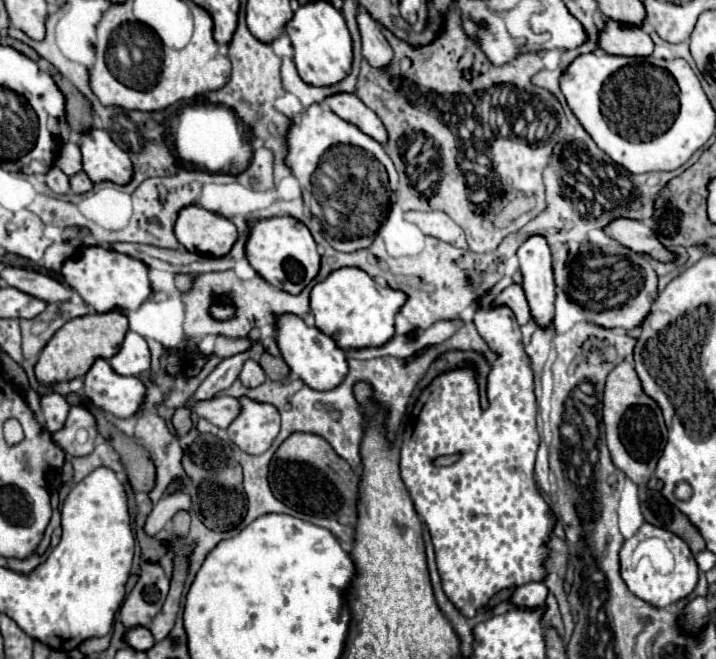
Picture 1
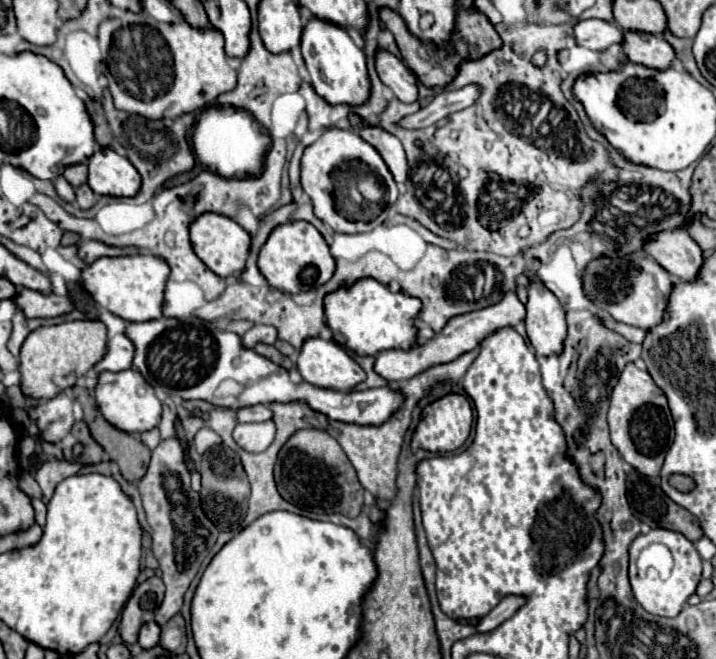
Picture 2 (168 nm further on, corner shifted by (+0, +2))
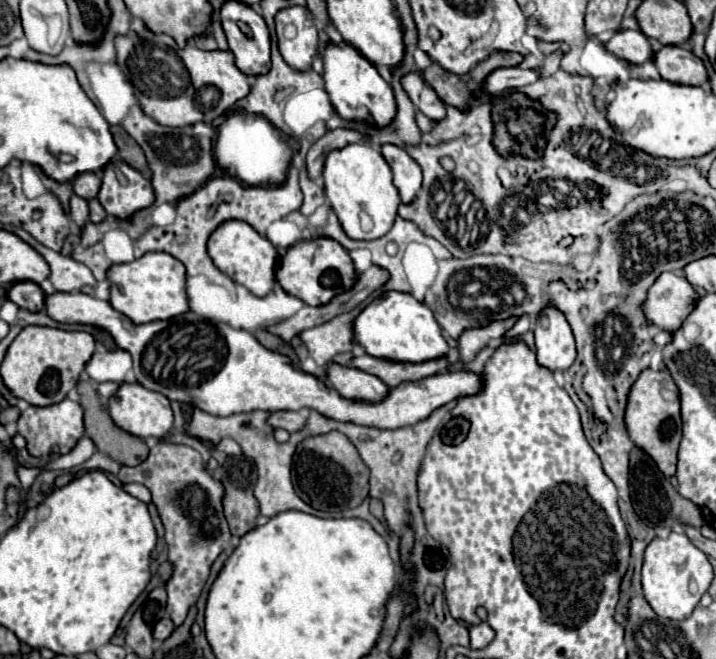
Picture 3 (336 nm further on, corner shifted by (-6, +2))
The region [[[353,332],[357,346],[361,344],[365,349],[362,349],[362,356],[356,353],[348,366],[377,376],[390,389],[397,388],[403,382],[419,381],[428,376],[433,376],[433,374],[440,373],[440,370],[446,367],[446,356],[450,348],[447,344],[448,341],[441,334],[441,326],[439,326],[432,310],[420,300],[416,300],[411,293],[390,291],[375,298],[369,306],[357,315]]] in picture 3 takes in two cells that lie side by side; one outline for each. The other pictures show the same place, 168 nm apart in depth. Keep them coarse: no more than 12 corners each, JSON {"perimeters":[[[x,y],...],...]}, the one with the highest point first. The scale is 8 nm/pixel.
{"perimeters":[[[390,291],[357,315],[363,352],[419,364],[450,350],[432,310]],[[356,353],[349,367],[377,376],[390,389],[440,373],[446,357],[419,364]]]}

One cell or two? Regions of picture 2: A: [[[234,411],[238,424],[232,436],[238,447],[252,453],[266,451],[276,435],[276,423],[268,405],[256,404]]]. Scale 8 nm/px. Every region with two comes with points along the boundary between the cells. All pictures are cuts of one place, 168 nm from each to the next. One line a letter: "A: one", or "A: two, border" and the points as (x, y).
A: two, border (271, 419), (260, 422), (238, 423)

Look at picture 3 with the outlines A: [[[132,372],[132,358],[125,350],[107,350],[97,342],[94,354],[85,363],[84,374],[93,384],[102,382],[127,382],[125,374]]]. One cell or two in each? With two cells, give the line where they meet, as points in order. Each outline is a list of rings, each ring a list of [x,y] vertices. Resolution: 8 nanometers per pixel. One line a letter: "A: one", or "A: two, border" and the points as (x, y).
A: one

